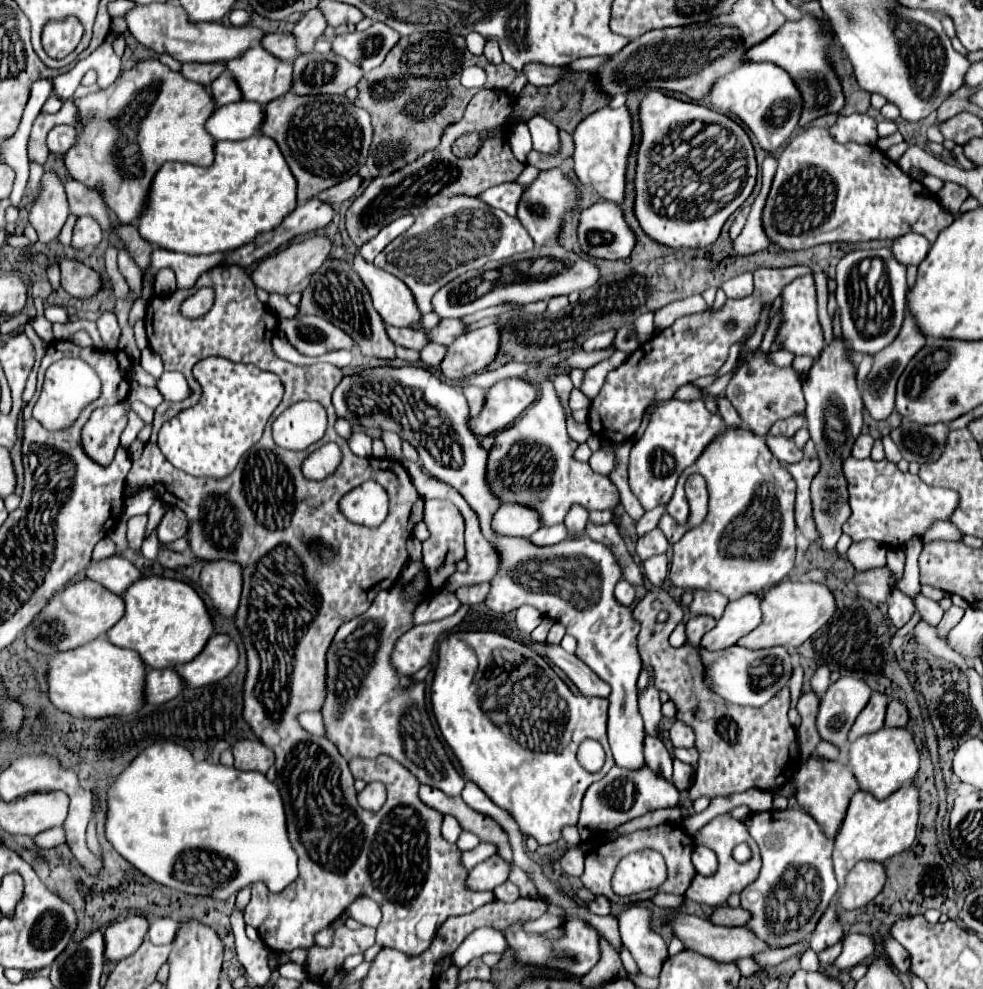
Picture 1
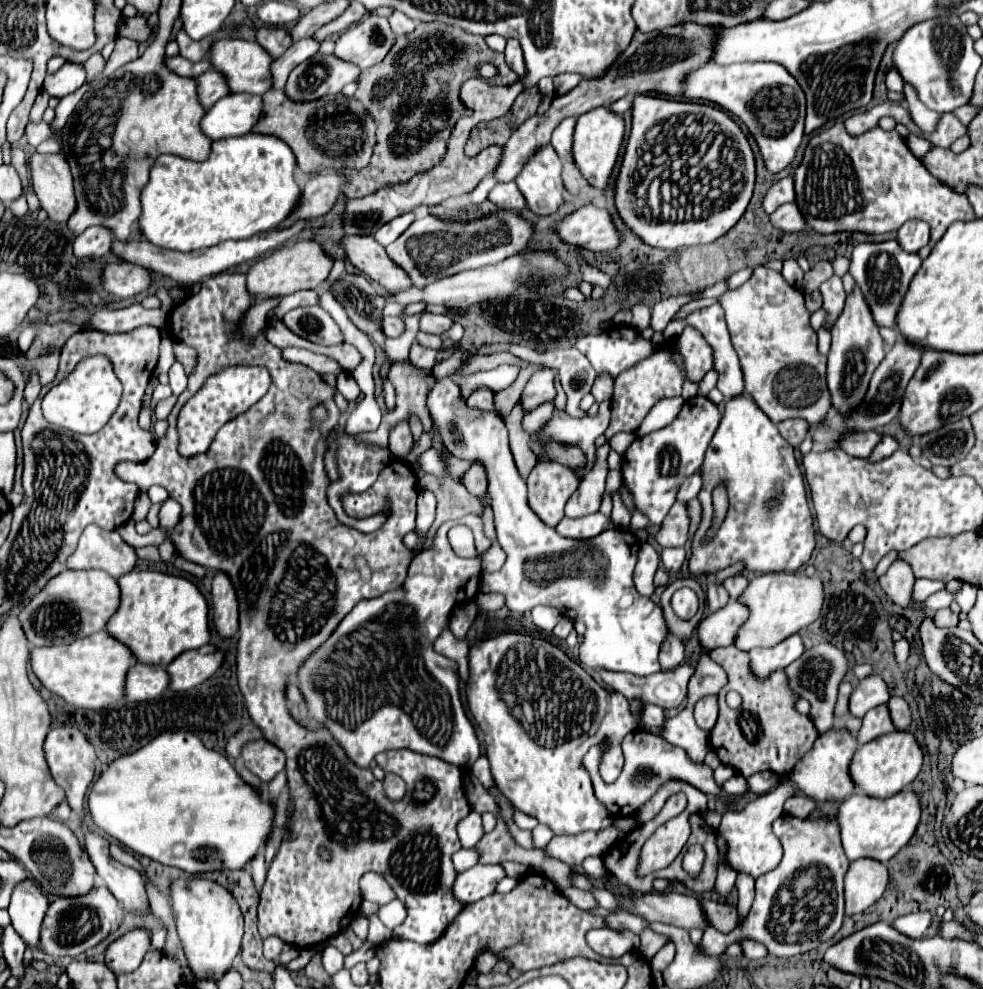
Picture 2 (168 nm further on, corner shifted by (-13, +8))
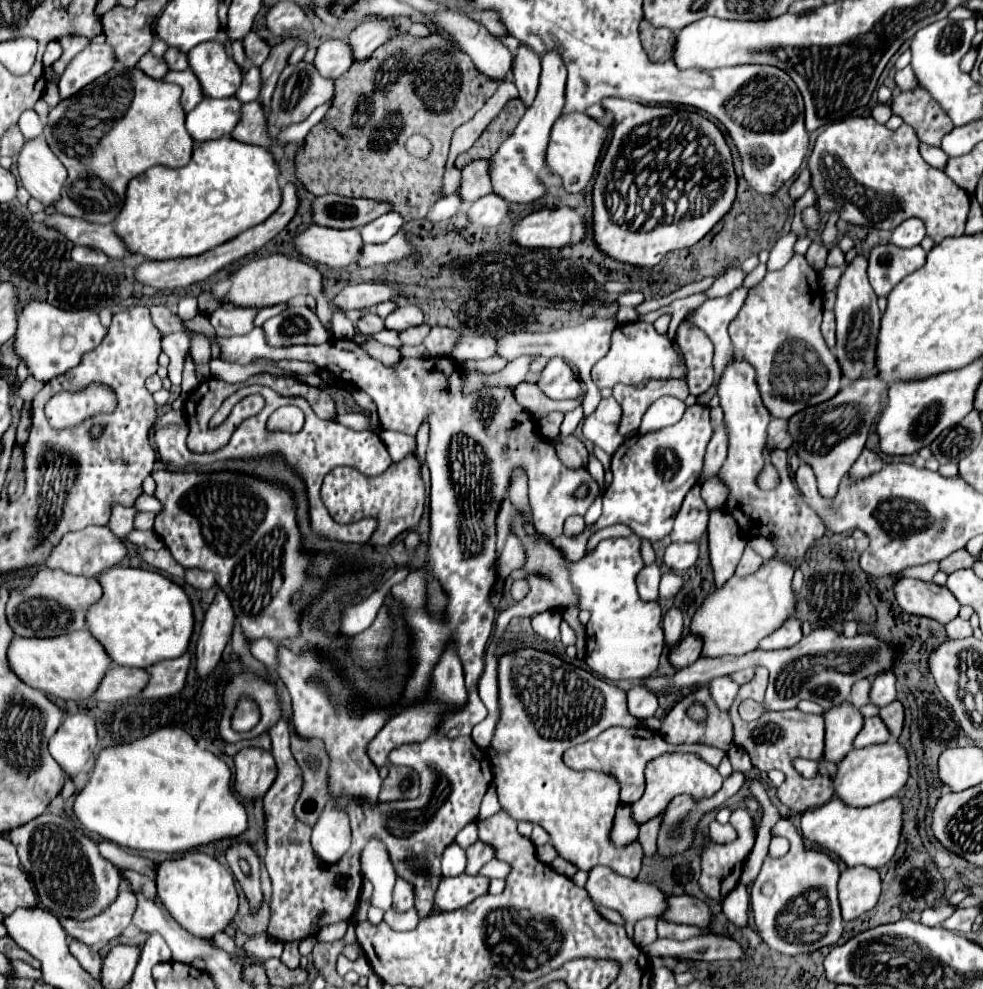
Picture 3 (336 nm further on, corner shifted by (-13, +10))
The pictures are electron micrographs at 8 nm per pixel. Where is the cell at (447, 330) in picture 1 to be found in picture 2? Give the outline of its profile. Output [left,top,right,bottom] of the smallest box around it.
[419,313,453,335]

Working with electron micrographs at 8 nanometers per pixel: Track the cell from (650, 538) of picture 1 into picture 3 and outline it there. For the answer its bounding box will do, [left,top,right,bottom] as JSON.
[671,485,709,543]

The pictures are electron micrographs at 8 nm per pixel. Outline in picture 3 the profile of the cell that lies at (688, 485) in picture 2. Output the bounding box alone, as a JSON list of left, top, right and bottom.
[701,425,727,479]

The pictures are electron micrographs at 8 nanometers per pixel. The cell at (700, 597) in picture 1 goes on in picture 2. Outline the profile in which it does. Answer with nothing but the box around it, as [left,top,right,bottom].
[723,575,747,599]

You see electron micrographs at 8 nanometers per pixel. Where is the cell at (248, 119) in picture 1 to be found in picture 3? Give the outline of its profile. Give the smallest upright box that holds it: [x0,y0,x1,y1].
[185,97,241,143]

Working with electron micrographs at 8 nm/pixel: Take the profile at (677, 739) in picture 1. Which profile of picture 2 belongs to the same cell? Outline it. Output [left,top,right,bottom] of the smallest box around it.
[693,695,717,731]

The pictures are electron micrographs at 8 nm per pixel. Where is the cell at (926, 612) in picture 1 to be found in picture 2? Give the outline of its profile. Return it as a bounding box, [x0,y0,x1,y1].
[933,609,959,627]

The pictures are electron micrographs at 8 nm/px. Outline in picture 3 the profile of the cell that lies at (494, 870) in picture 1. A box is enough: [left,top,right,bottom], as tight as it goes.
[435,875,489,911]

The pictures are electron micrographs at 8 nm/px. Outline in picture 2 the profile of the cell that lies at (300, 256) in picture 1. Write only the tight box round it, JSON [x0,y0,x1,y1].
[247,241,333,297]

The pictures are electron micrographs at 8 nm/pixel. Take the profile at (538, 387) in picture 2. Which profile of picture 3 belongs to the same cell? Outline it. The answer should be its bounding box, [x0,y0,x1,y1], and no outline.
[537,357,581,399]

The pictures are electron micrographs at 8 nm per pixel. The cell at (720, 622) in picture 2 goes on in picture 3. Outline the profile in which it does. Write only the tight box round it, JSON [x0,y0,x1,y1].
[667,635,703,669]

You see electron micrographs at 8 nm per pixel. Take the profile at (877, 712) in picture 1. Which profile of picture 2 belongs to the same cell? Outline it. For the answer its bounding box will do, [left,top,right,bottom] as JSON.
[859,705,895,743]

